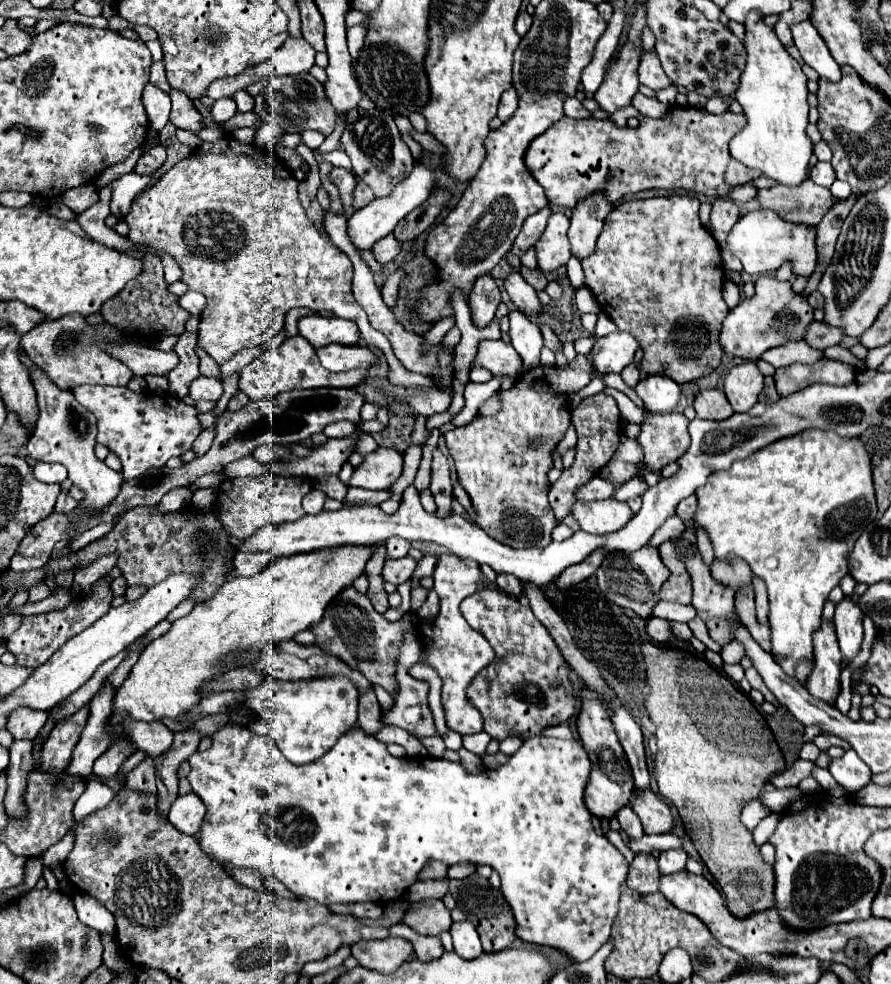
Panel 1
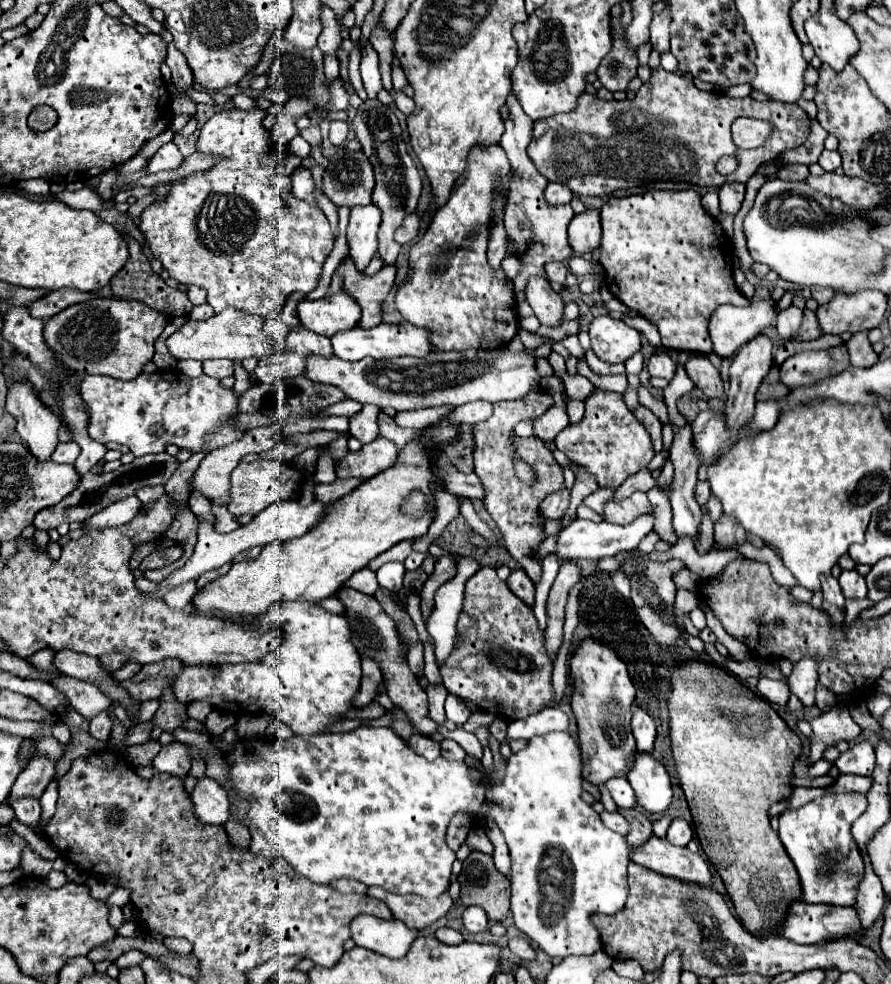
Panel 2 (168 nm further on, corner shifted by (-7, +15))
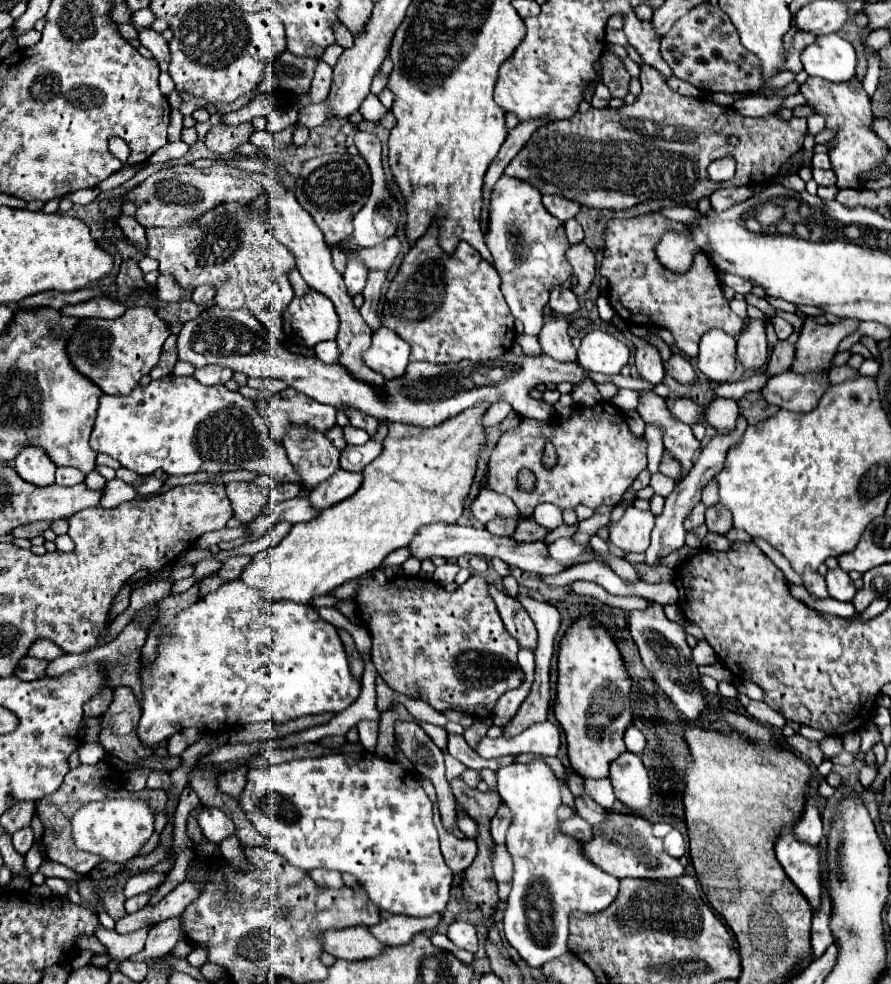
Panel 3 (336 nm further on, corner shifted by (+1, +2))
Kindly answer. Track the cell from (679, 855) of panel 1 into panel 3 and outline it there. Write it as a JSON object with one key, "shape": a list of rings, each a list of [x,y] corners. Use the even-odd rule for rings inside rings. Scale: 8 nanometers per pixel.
{"shape":[[[671,830],[663,838],[663,844],[665,844],[665,852],[669,856],[673,856],[673,858],[681,858],[685,854],[685,840],[683,840],[683,836],[677,830]]]}

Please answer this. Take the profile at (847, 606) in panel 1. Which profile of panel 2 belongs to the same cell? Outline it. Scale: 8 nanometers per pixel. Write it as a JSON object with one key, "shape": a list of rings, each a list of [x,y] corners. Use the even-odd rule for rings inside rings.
{"shape":[[[857,569],[851,571],[841,571],[839,583],[843,589],[843,595],[849,599],[863,599],[867,597],[867,587],[865,587],[865,577],[857,573]]]}

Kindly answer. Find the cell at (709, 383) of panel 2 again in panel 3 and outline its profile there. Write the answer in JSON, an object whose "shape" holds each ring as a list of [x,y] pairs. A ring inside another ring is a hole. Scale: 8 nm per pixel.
{"shape":[[[675,354],[671,356],[671,360],[667,362],[667,372],[679,382],[679,384],[699,384],[699,378],[697,378],[697,372],[695,368],[689,364],[689,360],[685,360],[683,356]]]}

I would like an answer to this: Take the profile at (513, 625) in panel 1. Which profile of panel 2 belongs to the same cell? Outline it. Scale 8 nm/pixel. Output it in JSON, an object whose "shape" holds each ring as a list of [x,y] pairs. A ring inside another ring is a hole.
{"shape":[[[481,567],[475,575],[467,579],[463,611],[475,619],[475,627],[469,633],[465,633],[461,643],[453,647],[451,655],[439,667],[445,689],[461,699],[473,701],[483,711],[491,711],[507,719],[523,719],[531,713],[541,711],[547,703],[551,703],[553,663],[545,653],[543,631],[537,629],[537,619],[533,615],[533,609],[529,609],[511,593],[507,583],[497,577],[493,567]]]}

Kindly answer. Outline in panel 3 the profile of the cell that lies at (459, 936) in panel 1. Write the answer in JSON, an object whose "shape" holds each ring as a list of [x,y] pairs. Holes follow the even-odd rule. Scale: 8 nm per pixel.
{"shape":[[[457,920],[449,926],[449,932],[447,932],[447,938],[467,950],[467,952],[477,952],[477,934],[475,934],[475,926],[471,922],[463,922],[463,920]]]}

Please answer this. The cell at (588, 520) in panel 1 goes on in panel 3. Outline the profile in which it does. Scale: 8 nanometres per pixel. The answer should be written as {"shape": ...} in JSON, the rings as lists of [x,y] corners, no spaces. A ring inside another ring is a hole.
{"shape":[[[631,506],[625,510],[621,520],[609,524],[609,540],[625,552],[645,552],[653,524],[655,516],[651,512],[643,512]]]}

